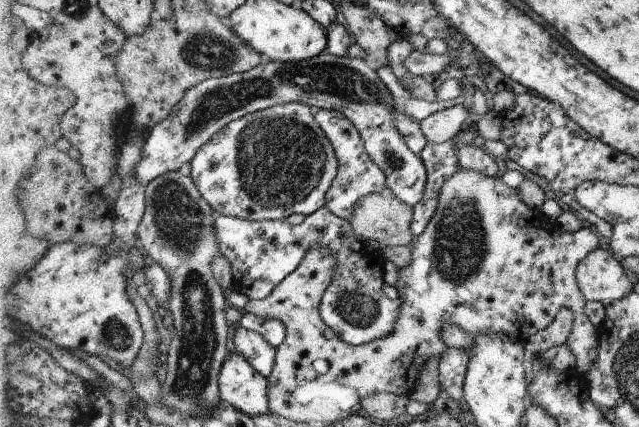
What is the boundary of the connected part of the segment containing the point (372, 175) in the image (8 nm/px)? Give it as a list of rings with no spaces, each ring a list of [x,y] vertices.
[[[318,108],[315,111],[315,119],[321,126],[323,133],[329,138],[331,145],[334,146],[334,152],[338,158],[338,175],[327,193],[325,206],[331,210],[331,213],[338,214],[340,218],[346,218],[347,221],[350,221],[355,205],[363,197],[386,189],[386,175],[369,158],[358,129],[349,118],[337,110]]]

